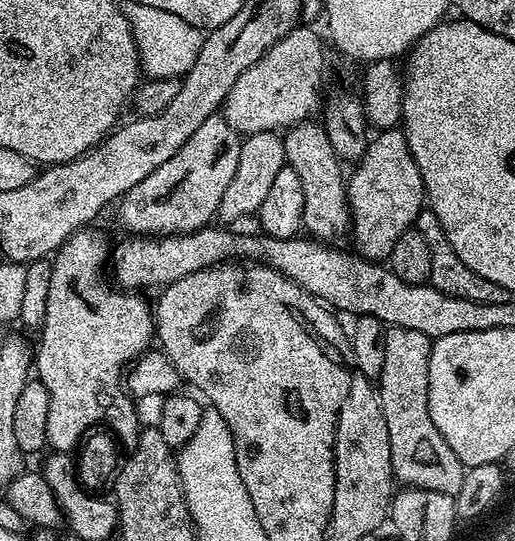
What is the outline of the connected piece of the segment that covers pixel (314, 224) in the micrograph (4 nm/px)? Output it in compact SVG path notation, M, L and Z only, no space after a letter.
M311 119L302 121L298 125L292 125L285 130L282 137L284 151L286 152L287 166L300 175L300 187L304 187L304 211L302 212L302 229L305 230L311 238L317 239L323 243L337 242L337 237L342 237L351 232L350 207L346 204L346 182L347 178L342 177L343 162L339 160L336 151L332 149L328 135L323 126L317 120Z

